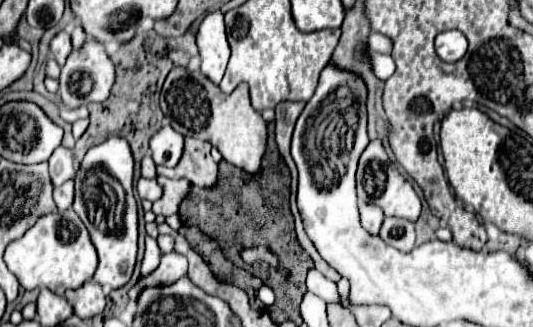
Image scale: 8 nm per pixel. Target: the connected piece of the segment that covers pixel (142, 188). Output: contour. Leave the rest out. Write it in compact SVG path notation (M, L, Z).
M144 177L138 179L138 195L140 195L140 199L154 201L156 197L160 197L160 193L162 193L162 189L156 183L156 179L144 179Z

